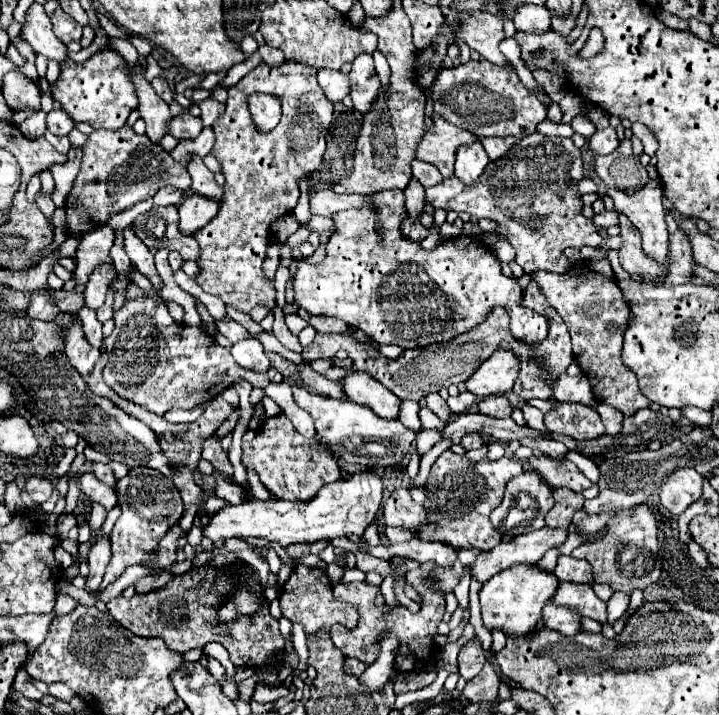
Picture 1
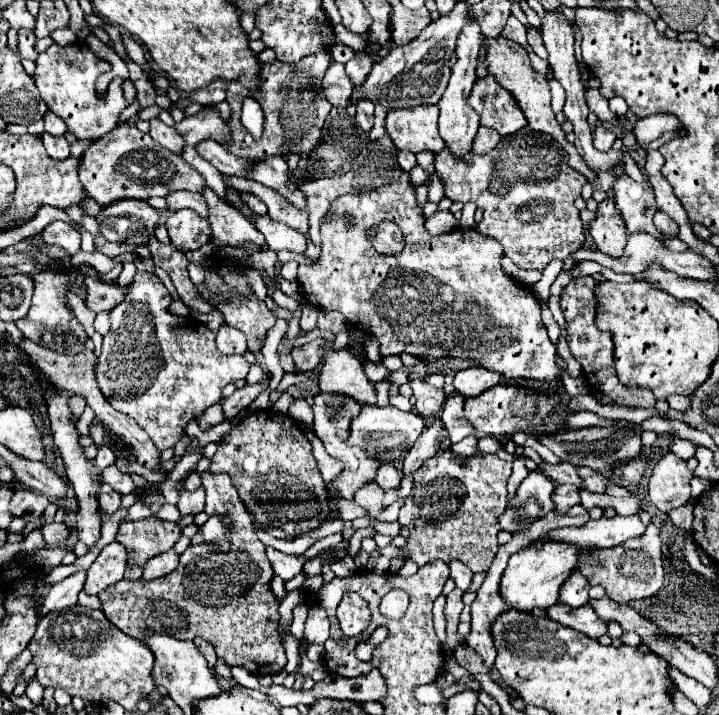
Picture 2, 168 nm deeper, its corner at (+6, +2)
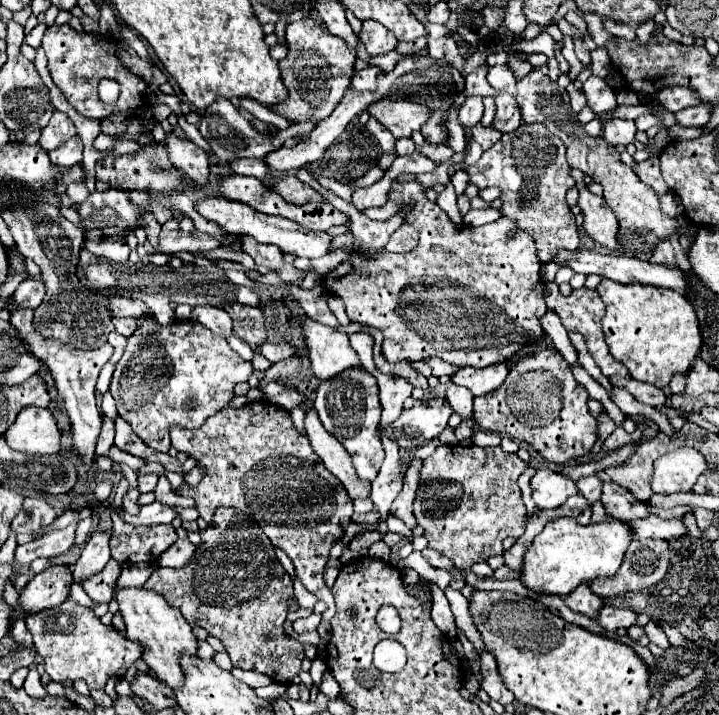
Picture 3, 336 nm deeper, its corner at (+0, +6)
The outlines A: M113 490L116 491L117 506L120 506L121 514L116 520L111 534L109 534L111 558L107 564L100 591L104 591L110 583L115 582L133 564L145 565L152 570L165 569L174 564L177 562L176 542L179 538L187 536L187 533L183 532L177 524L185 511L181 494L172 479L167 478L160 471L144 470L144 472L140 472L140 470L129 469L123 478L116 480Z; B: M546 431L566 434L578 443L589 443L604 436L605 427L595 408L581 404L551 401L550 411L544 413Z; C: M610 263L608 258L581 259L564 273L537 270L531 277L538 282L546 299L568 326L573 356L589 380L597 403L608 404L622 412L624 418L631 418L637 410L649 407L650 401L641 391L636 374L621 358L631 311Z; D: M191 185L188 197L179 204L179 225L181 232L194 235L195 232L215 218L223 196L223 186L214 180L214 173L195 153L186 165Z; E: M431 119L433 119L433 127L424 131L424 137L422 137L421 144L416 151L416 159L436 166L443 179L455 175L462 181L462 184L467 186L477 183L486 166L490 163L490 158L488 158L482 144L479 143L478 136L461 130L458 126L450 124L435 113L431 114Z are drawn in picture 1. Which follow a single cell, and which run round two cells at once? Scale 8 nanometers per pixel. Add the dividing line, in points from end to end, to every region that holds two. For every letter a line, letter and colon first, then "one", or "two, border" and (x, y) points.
A: two, border (176, 522), (161, 538), (157, 545), (156, 562), (149, 567)
B: one
C: one
D: two, border (190, 193), (199, 193), (220, 201)
E: two, border (478, 143), (475, 142), (461, 146), (457, 150), (454, 161), (455, 174)

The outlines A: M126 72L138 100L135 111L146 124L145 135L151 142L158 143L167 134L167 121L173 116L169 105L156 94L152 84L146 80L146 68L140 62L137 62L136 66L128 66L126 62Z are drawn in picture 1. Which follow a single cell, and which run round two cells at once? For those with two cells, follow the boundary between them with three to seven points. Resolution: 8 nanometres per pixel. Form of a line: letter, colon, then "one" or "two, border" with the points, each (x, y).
A: one

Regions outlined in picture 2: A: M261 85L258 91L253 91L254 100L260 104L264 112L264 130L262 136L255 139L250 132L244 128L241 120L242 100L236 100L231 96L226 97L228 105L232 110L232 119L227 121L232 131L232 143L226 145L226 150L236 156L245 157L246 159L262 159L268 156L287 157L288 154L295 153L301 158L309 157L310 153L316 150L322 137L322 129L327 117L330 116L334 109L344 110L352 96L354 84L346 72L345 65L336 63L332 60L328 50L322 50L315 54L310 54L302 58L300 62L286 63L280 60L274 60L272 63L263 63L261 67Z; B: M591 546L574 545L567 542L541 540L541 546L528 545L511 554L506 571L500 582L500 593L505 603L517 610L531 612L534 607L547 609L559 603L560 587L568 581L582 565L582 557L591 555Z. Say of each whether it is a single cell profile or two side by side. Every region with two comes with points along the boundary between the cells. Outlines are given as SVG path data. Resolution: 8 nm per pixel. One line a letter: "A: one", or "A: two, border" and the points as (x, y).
A: two, border (333, 61), (323, 75), (322, 93), (334, 108)
B: one

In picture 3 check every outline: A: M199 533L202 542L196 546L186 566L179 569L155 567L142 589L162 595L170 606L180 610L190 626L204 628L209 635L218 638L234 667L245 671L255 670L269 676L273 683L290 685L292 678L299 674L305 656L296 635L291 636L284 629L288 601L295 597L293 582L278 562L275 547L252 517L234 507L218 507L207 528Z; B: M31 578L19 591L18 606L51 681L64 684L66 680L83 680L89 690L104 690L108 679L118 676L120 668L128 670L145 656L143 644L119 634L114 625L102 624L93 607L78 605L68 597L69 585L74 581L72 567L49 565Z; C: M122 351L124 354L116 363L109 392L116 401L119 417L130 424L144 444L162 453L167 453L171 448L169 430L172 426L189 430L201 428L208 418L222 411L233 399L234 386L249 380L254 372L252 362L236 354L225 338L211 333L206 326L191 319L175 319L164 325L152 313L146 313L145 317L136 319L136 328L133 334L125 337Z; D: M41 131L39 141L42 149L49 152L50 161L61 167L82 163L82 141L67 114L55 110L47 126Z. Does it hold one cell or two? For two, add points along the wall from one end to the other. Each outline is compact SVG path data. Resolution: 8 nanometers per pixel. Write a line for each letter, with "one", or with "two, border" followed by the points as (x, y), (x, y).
A: one
B: two, border (68, 598), (58, 605), (26, 614), (22, 617)
C: one
D: two, border (76, 135), (74, 134), (49, 152)

